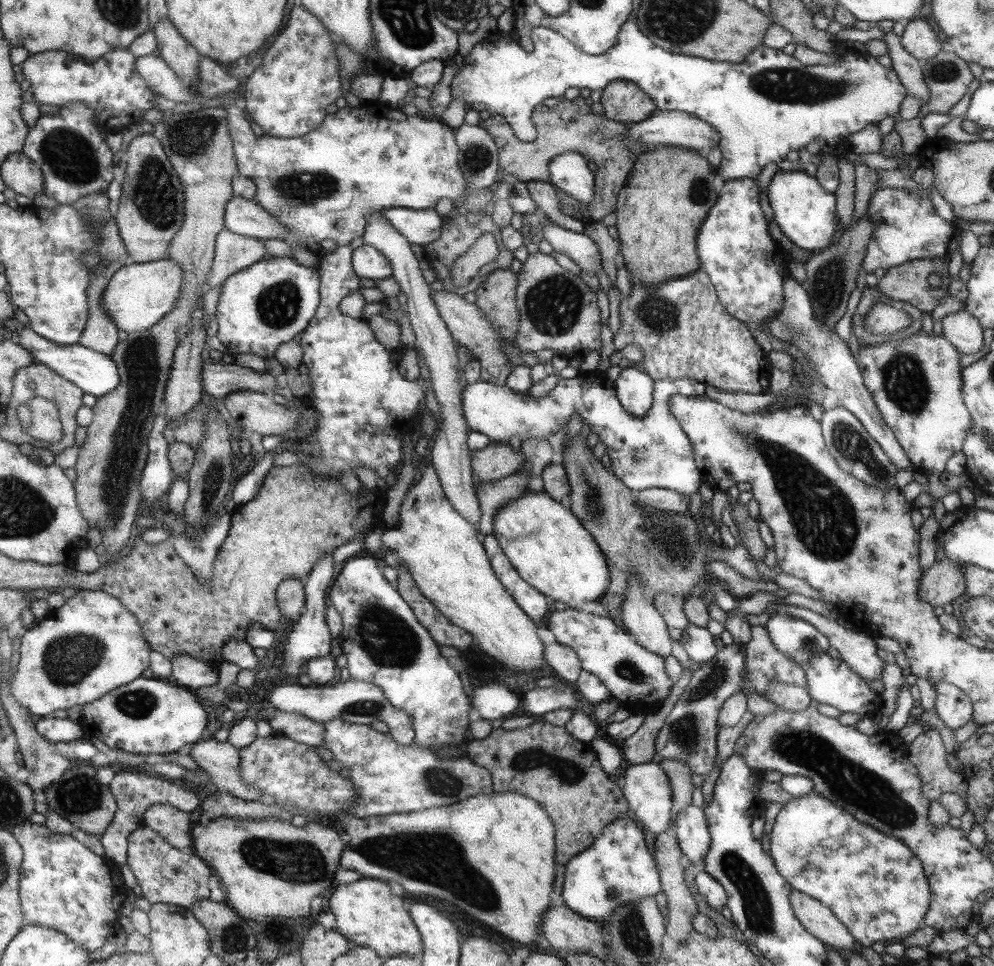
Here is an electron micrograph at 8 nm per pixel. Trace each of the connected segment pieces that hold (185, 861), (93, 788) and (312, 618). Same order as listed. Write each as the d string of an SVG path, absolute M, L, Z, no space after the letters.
M141 826L131 832L128 853L128 866L136 880L138 895L151 905L169 903L189 909L194 902L208 898L211 888L207 888L207 880L211 880L211 870L197 856L179 852L156 831Z
M80 765L71 767L57 782L44 793L45 802L51 812L70 820L76 828L91 835L101 836L112 824L118 812L118 800L108 784L101 784L97 778L97 767Z
M331 555L321 557L311 573L305 576L305 612L300 614L300 618L293 624L291 631L287 634L285 645L283 646L283 669L287 676L296 678L301 673L301 665L313 658L323 658L329 653L329 631L326 624L325 598L327 598L327 586L329 578L333 576L331 568Z

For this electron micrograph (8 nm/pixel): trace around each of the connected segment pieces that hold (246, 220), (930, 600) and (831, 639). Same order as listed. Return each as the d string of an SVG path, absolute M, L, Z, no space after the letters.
M231 198L224 206L224 228L229 232L259 239L280 239L286 235L286 228L275 220L264 207L253 200Z
M949 559L933 563L920 578L917 597L921 599L921 603L943 607L963 594L965 583L959 573L963 565L951 563Z
M783 606L779 613L784 613L785 615L795 616L808 622L813 628L816 628L821 634L825 635L828 638L828 643L831 648L835 648L840 654L841 661L844 661L851 672L855 672L865 682L872 680L881 680L881 670L883 670L883 663L875 654L877 649L873 638L868 637L863 632L860 632L859 629L852 625L847 620L832 620L823 617L822 615L815 614L807 608L798 608L797 606Z

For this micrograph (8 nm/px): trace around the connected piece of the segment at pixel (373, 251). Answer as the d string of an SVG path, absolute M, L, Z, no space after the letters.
M363 244L353 249L351 264L353 272L359 278L369 278L369 280L375 281L391 276L392 267L388 259L376 247L368 244Z

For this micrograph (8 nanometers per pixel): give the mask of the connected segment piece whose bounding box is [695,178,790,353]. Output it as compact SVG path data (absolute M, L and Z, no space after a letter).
M737 178L735 180L729 180L725 182L724 188L721 190L720 198L717 198L717 202L713 205L711 210L708 210L708 216L704 218L703 224L699 228L699 232L696 234L696 250L700 255L700 267L701 271L709 275L713 286L716 287L717 298L724 303L724 309L728 311L734 319L740 319L741 322L745 322L745 327L749 328L752 332L752 336L759 343L761 350L766 353L777 351L780 347L779 342L773 338L773 334L763 328L766 320L776 316L778 310L782 307L784 302L784 281L789 280L789 269L785 266L785 250L781 250L781 246L777 246L777 238L773 238L773 226L769 226L769 218L765 218L765 206L761 206L761 186L757 186L757 178Z

